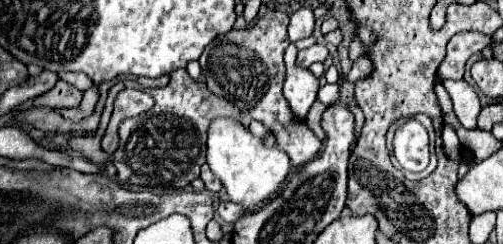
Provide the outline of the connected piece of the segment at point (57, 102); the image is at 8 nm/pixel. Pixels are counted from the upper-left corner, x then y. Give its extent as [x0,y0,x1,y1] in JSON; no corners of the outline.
[33,81,83,109]

